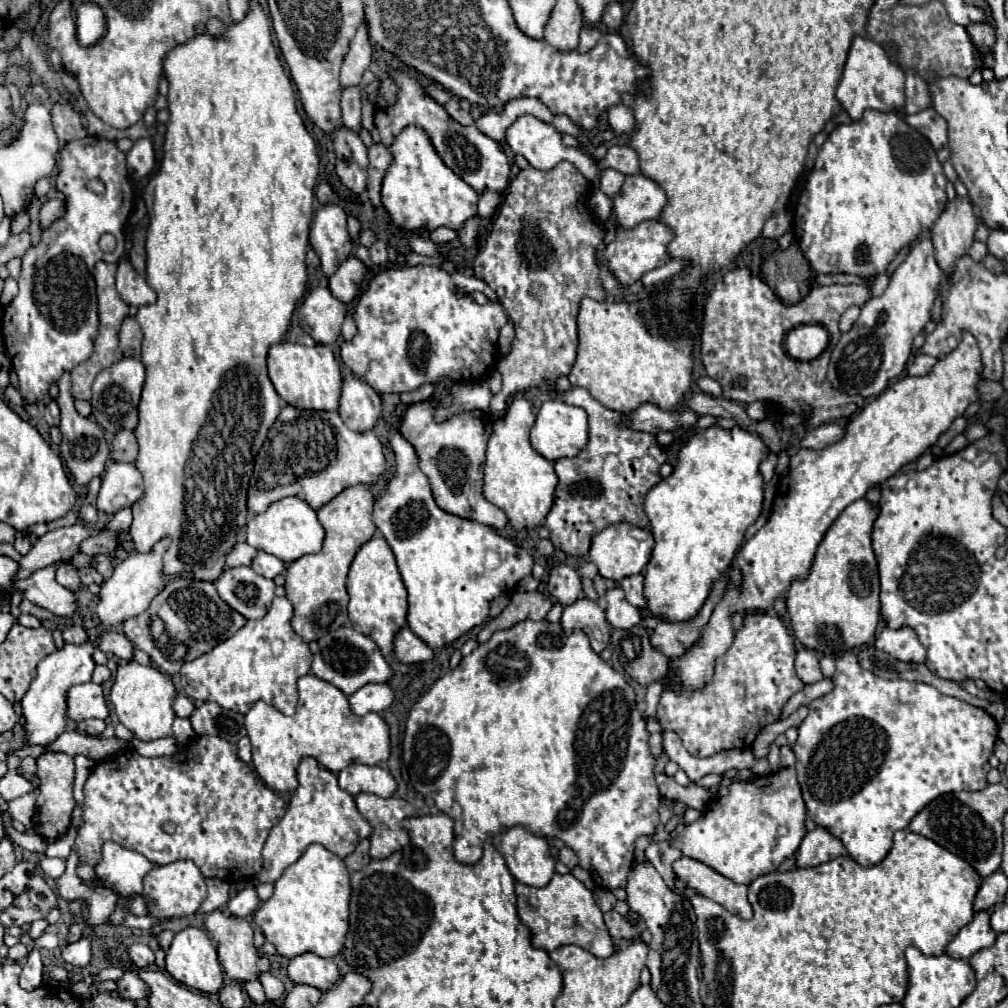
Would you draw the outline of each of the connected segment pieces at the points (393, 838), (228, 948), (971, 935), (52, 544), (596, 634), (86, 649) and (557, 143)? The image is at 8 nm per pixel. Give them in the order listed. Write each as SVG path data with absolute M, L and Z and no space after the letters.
M359 794L355 802L363 818L373 826L373 834L369 838L373 860L385 860L409 844L407 832L397 820L393 820L414 814L409 802L401 798L379 798L375 794Z
M215 910L207 916L205 928L217 948L219 960L221 960L225 972L229 974L229 978L239 980L239 982L247 982L247 980L257 980L259 972L269 970L269 960L259 956L259 950L253 946L253 924L247 918L233 916L225 910Z
M977 912L975 918L949 942L947 954L953 958L969 958L977 950L991 946L995 938L997 932L989 924L989 912Z
M75 524L69 528L51 530L41 536L35 546L19 560L19 570L13 580L29 578L39 568L47 568L57 562L71 562L79 554L79 546L89 536L97 536L99 530L93 526Z
M581 598L575 604L567 606L563 610L563 618L561 618L561 626L563 630L569 634L573 628L581 628L589 640L591 640L591 648L599 654L601 650L605 650L609 646L609 638L611 638L611 626L605 618L605 606L601 606L597 600L589 600L589 598Z
M87 642L85 646L71 646L65 644L61 650L49 654L39 666L37 666L37 676L31 682L25 698L21 700L23 716L27 720L25 724L25 740L29 744L39 744L47 746L55 742L63 732L69 728L69 718L67 718L67 692L75 684L85 684L91 680L95 662L91 658L95 650L95 644Z
M521 116L509 130L507 130L507 144L513 150L513 154L521 154L527 158L527 162L537 168L537 170L551 170L555 168L559 162L567 160L571 164L575 164L581 174L585 176L585 180L593 186L599 188L601 176L603 176L603 168L599 168L599 164L593 162L593 158L589 158L587 154L583 156L583 152L579 148L565 148L561 144L561 134L553 128L553 124L545 124L541 120L537 120L535 116Z

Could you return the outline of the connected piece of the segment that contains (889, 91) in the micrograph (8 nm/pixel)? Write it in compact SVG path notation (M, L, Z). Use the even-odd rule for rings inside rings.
M855 36L849 50L849 58L845 62L841 82L835 90L837 100L849 112L849 116L853 120L859 120L863 110L867 108L881 110L881 112L899 110L905 104L903 90L905 90L905 72L889 60L889 56L879 44L875 44L873 40L867 40L865 36Z

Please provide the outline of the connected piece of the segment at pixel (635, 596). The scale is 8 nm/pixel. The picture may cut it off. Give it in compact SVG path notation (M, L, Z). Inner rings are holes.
M635 574L635 576L629 576L625 580L621 580L621 588L625 590L625 598L637 606L637 608L647 608L647 598L643 594L643 576L641 574Z

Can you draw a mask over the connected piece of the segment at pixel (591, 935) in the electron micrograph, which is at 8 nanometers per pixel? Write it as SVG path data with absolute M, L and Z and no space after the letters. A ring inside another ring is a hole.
M555 874L543 888L515 882L515 892L519 918L533 934L533 946L551 952L563 944L577 944L599 958L613 954L613 940L603 924L603 912L599 910L593 892L573 874Z

